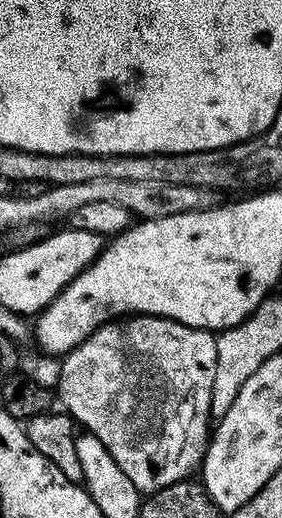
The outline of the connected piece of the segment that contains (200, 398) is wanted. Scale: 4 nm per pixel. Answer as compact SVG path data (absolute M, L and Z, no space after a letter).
M126 316L121 320L111 320L105 326L98 327L94 333L74 347L69 354L61 359L62 371L58 374L58 388L56 387L57 397L63 402L65 413L74 419L75 423L85 433L96 436L104 448L116 460L120 472L136 484L136 488L143 495L149 496L156 493L160 488L168 488L168 484L187 481L190 474L199 469L202 464L202 458L206 454L208 445L208 435L212 430L212 417L210 415L210 405L212 404L212 384L215 379L216 369L216 337L211 331L197 330L191 326L185 326L179 322L174 322L170 318L156 318L153 316Z

